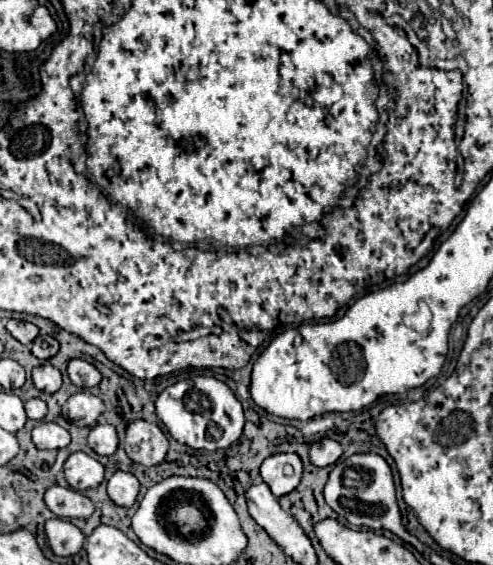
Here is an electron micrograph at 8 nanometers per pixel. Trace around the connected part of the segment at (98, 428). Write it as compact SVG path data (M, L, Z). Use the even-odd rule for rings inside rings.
M95 425L87 437L89 447L99 455L113 455L117 451L117 431L113 425Z

